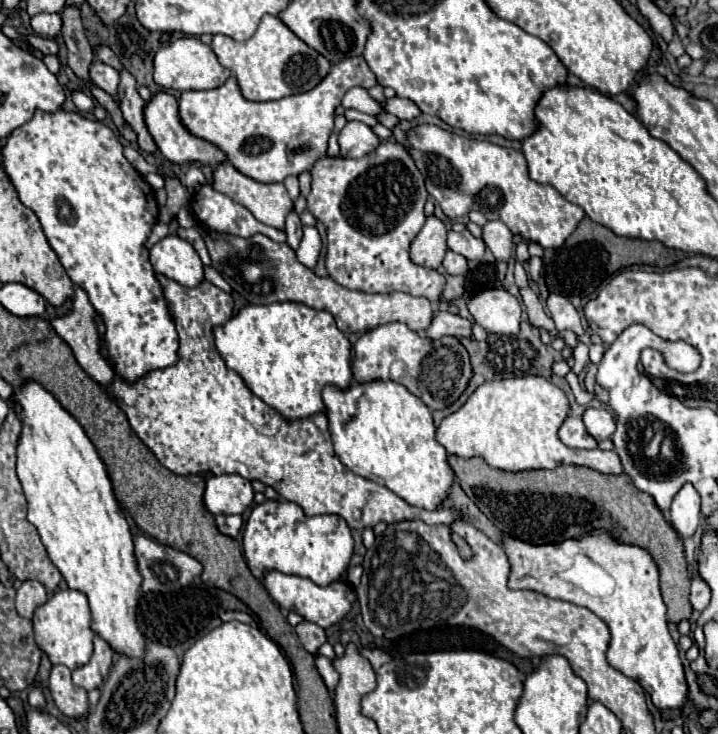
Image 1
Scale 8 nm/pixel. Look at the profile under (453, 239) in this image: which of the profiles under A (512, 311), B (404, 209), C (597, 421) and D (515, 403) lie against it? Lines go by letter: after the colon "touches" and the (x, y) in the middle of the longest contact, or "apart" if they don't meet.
A: apart
B: apart
C: apart
D: apart

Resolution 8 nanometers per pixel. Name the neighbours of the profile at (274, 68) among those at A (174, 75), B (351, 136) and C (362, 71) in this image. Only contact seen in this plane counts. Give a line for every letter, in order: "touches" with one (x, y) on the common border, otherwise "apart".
A: touches (219, 61)
B: apart
C: touches (281, 97)

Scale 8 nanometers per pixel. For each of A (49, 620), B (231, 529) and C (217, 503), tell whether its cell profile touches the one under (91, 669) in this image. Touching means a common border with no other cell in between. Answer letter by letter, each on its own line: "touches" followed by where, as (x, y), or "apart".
A: touches (90, 656)
B: apart
C: apart

